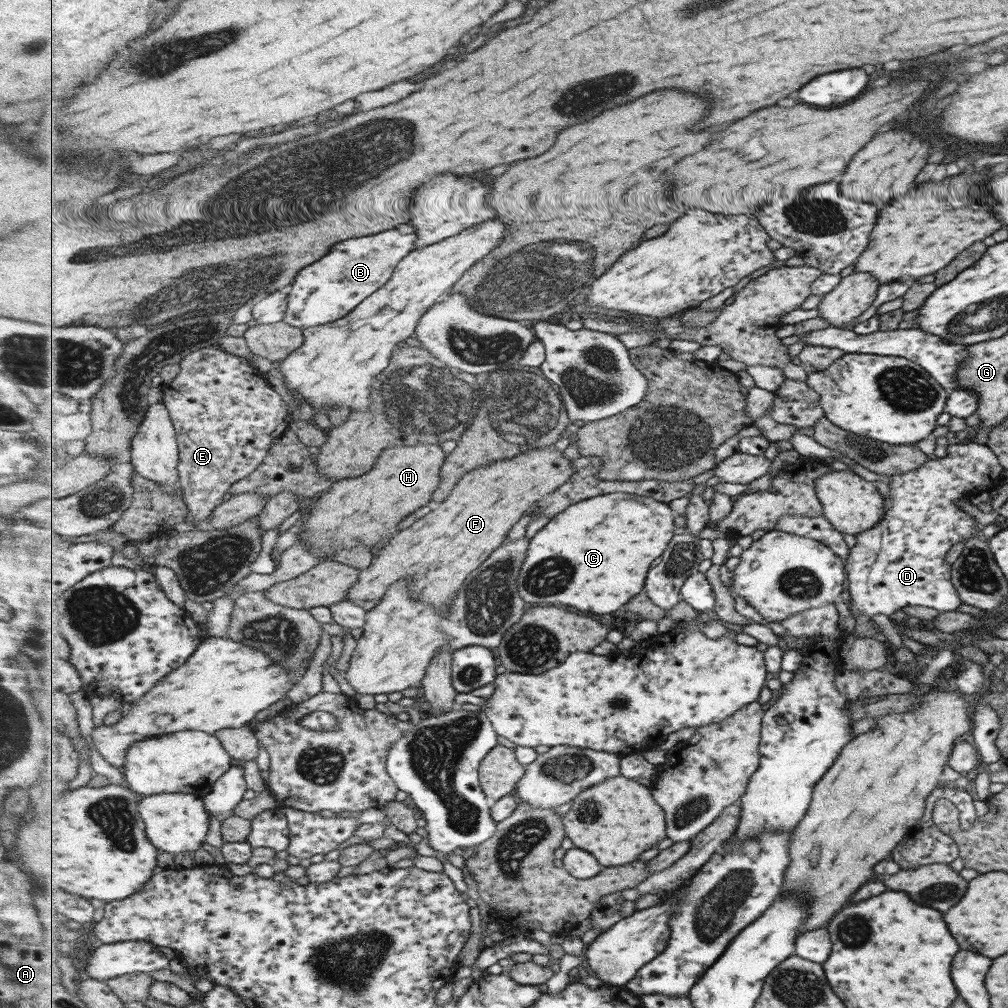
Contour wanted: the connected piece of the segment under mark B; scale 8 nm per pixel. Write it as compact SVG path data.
M405 223L379 234L339 242L327 256L305 267L295 278L288 294L288 309L283 321L305 330L328 325L347 316L353 308L389 282L399 260L414 249L415 240L415 228Z

